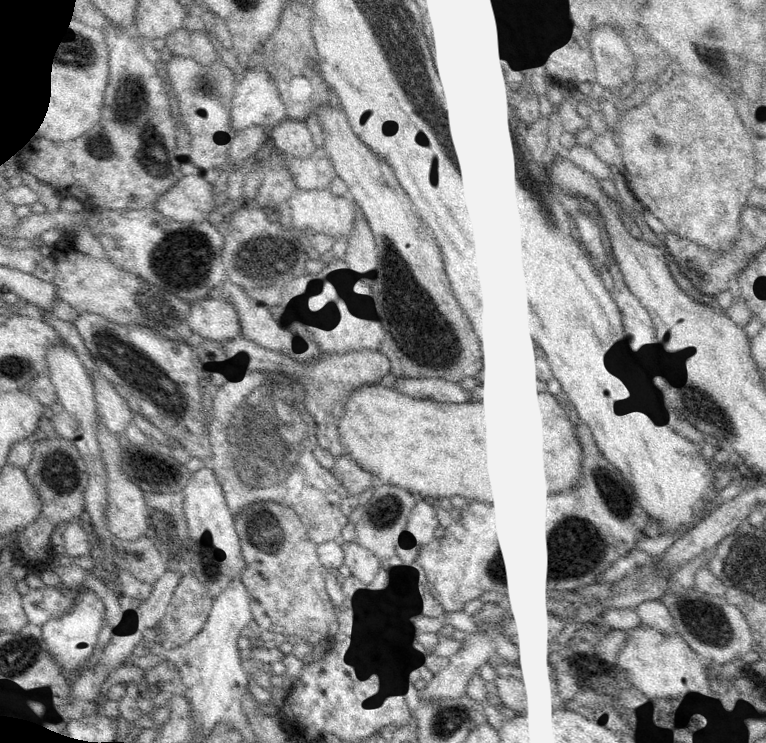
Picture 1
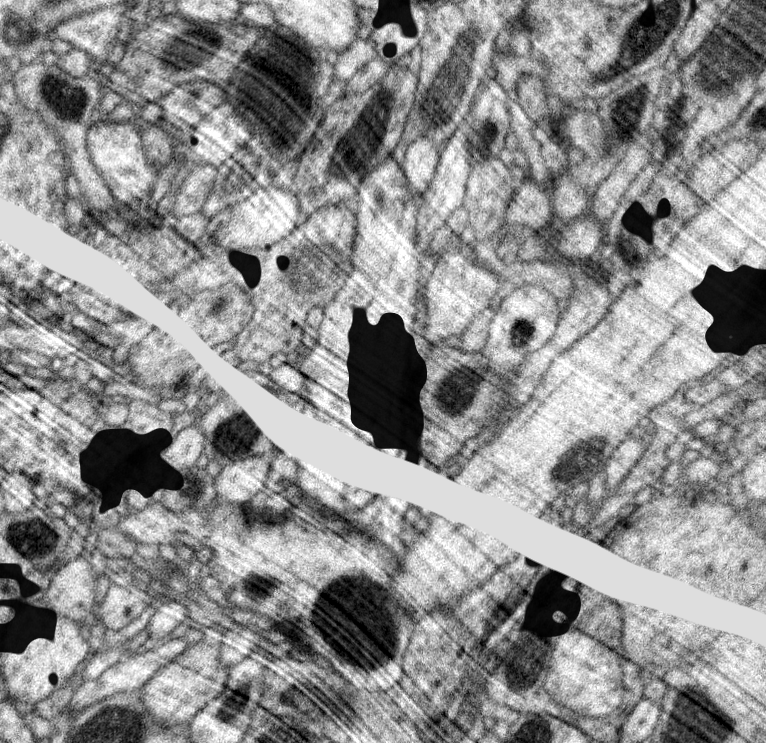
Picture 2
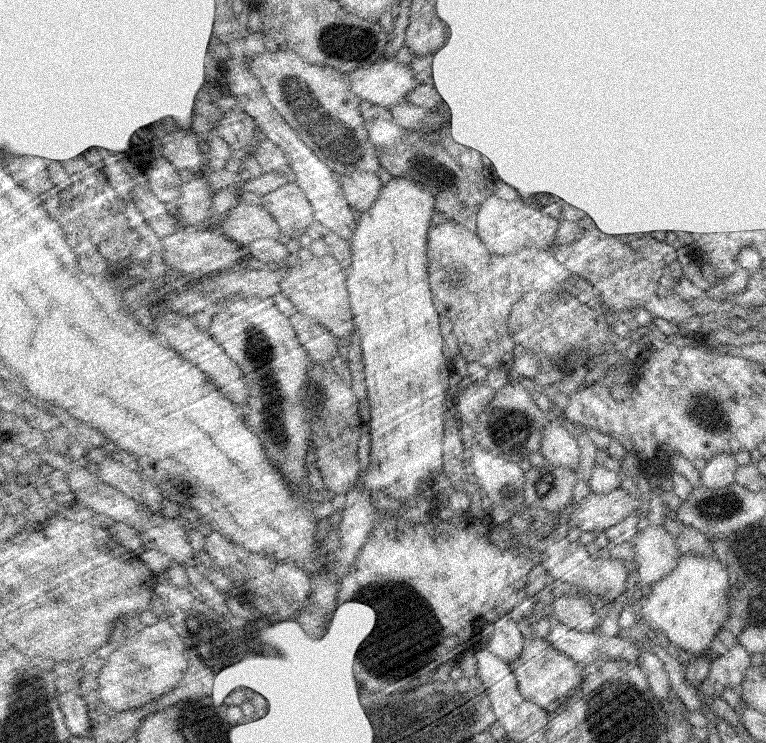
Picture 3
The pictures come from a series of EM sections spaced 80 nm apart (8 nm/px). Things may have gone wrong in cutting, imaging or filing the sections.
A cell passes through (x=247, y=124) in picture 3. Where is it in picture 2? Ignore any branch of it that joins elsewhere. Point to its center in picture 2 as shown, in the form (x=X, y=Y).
(x=530, y=95)

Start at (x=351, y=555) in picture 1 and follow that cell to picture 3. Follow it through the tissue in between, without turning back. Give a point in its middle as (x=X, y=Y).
(x=559, y=444)

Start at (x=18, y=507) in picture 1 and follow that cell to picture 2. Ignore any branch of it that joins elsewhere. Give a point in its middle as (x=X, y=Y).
(x=205, y=1)

